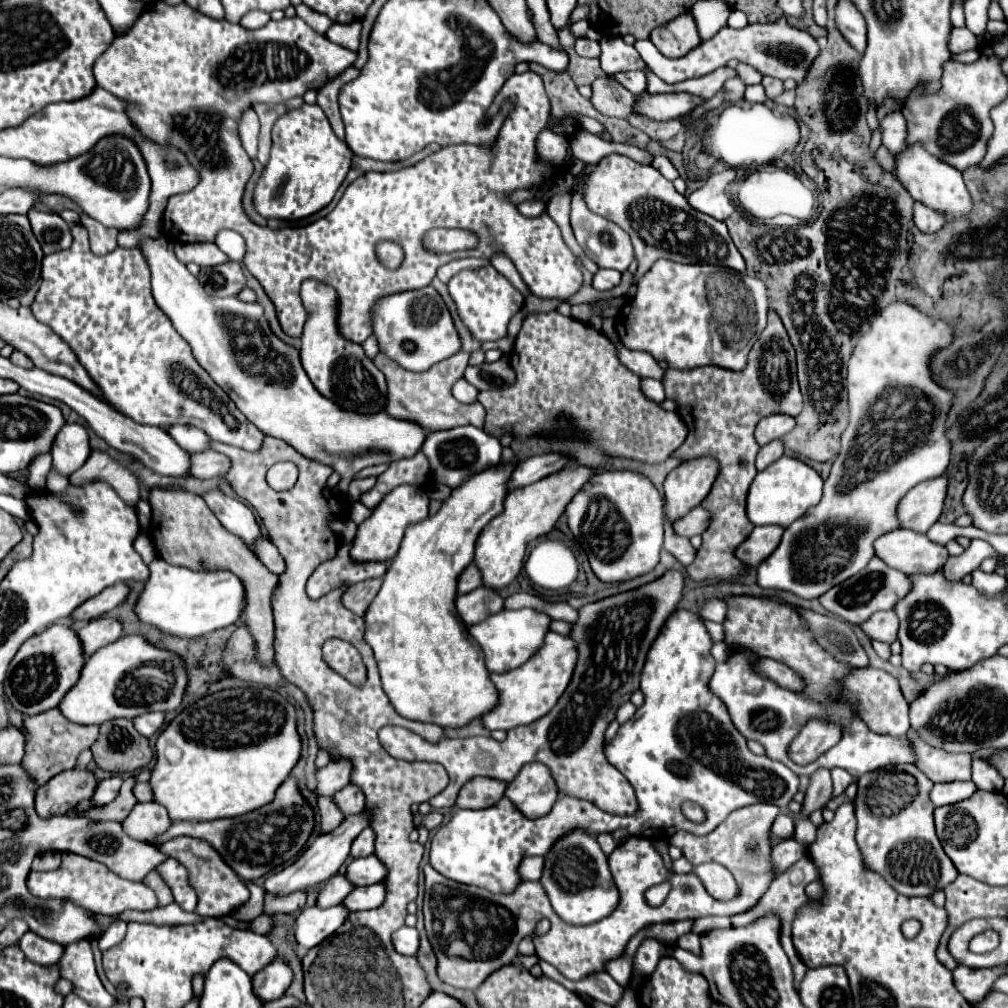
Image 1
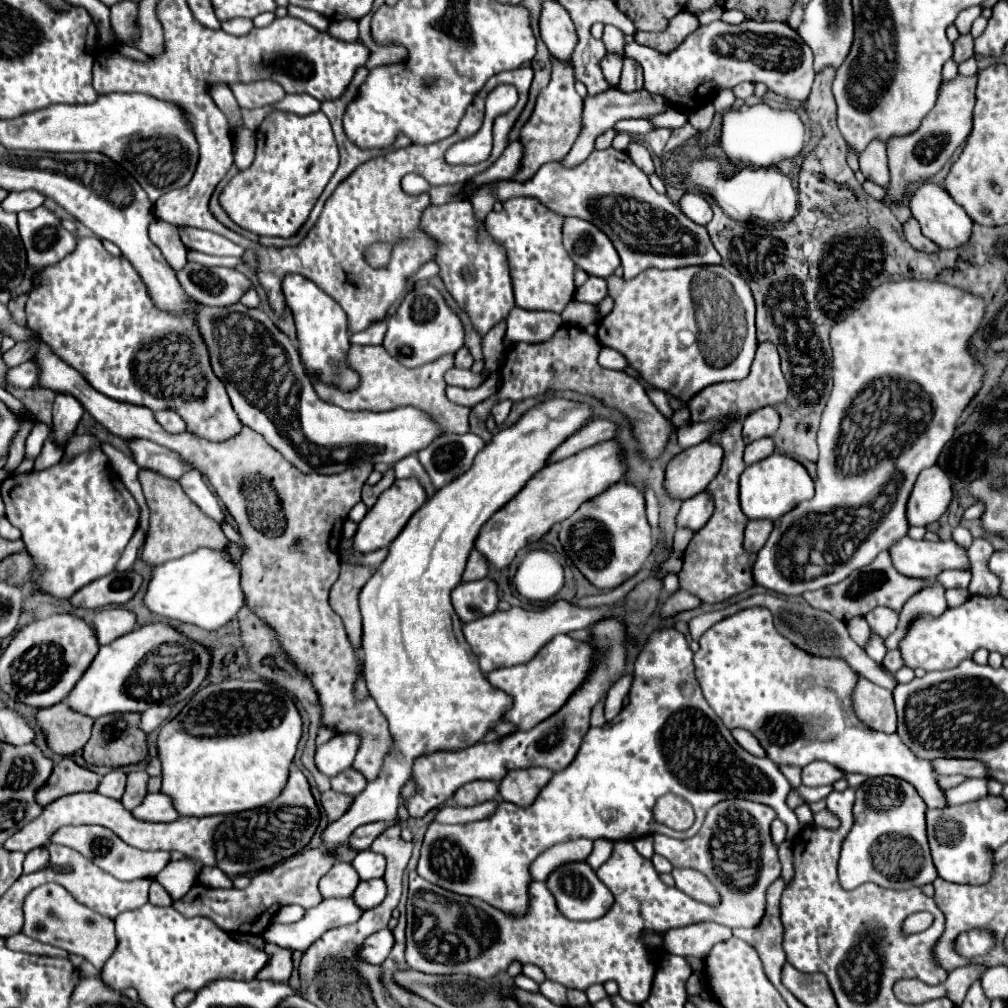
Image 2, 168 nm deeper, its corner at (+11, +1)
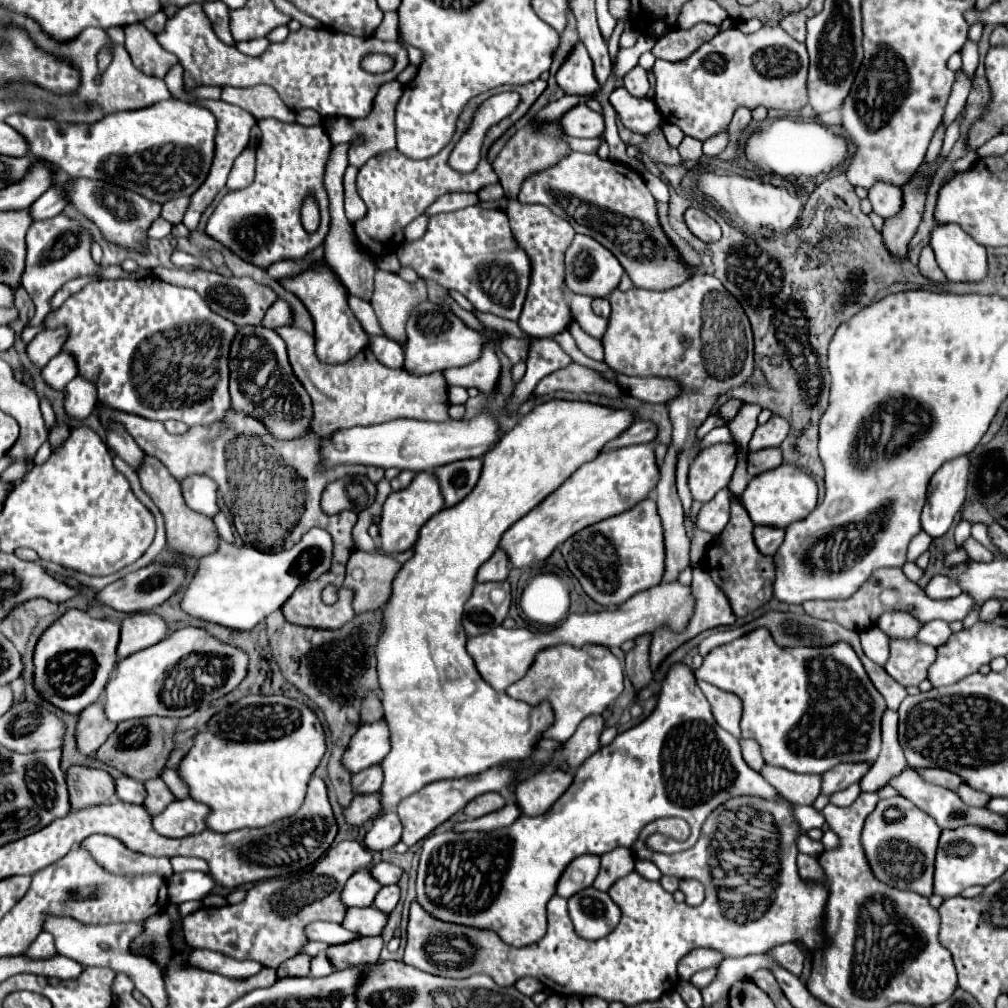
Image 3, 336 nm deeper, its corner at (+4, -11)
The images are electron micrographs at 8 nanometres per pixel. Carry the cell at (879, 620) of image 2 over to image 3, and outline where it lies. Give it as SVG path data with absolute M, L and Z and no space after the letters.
M887 612L877 620L877 628L881 628L889 638L913 638L921 628L921 622L907 612Z

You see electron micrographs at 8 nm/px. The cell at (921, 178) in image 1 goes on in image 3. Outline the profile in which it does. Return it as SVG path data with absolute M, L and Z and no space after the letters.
M935 224L931 248L951 282L975 282L987 274L985 246L977 244L959 224Z

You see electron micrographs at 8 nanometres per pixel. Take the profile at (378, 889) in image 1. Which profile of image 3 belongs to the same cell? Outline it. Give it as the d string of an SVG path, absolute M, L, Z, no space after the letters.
M383 886L373 900L373 906L385 914L389 914L399 902L399 886Z

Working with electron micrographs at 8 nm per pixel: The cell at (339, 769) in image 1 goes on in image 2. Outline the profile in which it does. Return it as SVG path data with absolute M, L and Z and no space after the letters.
M354 732L336 734L326 744L322 744L316 750L316 766L326 776L336 776L342 770L350 768L354 762L354 756L360 748L360 736Z

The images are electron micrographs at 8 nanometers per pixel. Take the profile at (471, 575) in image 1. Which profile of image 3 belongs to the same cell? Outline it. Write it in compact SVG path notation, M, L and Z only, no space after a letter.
M497 550L477 572L477 582L499 582L509 574L509 560L503 550Z

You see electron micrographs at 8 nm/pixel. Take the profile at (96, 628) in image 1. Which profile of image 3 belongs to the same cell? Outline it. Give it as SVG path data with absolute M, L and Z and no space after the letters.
M141 612L141 614L131 614L125 620L121 620L121 638L117 646L117 658L127 658L135 654L137 650L145 650L153 646L155 642L163 640L167 634L167 624L151 614L151 612Z

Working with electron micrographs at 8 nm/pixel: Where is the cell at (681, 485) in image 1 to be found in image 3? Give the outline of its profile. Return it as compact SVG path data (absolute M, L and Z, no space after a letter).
M715 444L699 452L689 468L689 488L693 500L709 502L719 490L727 488L737 464L731 444Z

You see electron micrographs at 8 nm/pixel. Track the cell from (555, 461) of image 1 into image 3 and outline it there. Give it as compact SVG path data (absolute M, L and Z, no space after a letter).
M633 422L623 436L613 438L603 450L613 450L613 448L623 448L623 446L635 446L635 444L645 444L655 440L657 434L657 426L651 422Z

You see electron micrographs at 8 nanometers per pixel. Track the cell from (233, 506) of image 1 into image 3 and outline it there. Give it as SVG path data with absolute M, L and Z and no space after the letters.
M189 476L181 482L183 498L185 502L199 514L205 514L213 518L219 508L217 508L217 484L207 478L207 476Z

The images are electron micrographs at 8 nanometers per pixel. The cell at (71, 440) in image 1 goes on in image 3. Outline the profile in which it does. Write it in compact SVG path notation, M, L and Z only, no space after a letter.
M75 378L65 388L65 412L69 418L85 420L97 404L95 386L83 378Z

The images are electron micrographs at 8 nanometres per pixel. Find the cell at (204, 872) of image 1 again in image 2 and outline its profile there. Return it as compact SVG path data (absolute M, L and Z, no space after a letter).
M306 848L302 854L296 854L280 864L274 864L268 870L258 872L252 876L250 884L244 890L214 890L202 884L190 888L190 892L172 906L186 918L204 916L212 920L218 928L226 932L240 932L240 934L256 934L260 936L268 926L274 914L290 904L298 904L302 908L312 908L322 902L322 894L318 890L318 880L334 866L336 854L328 848Z

